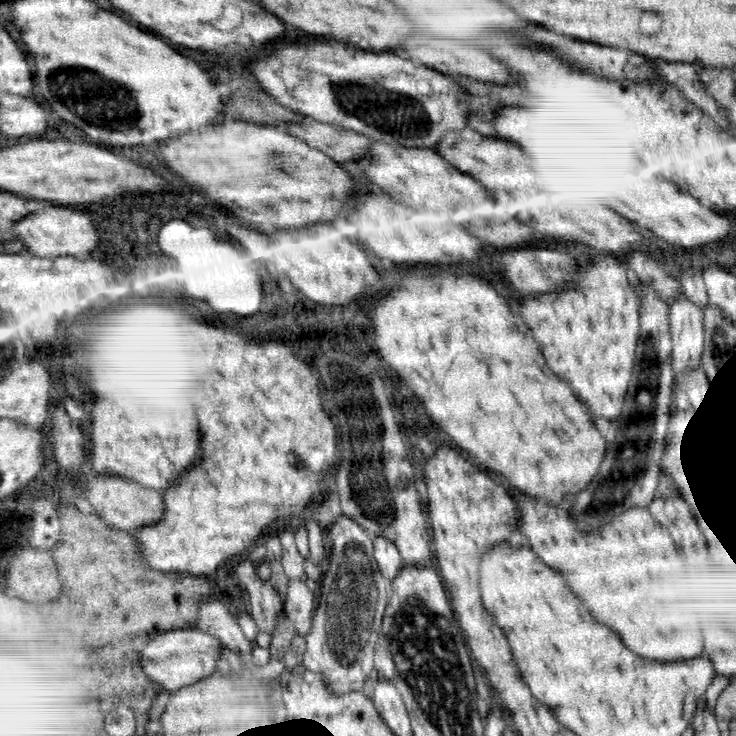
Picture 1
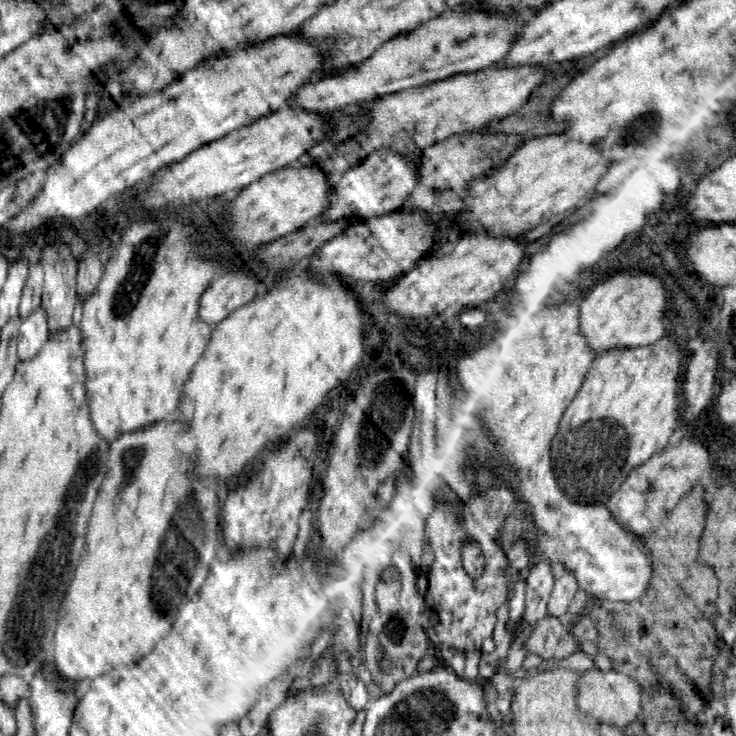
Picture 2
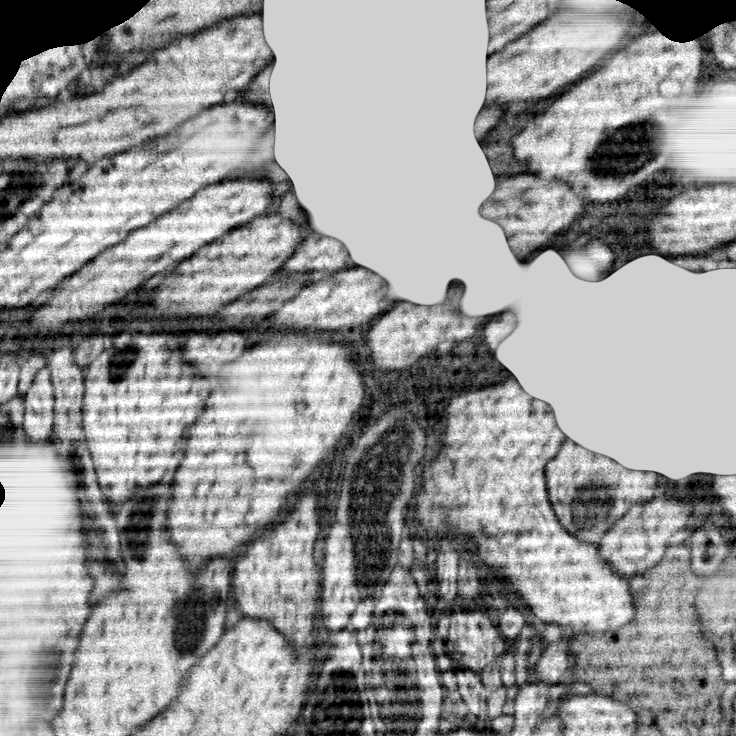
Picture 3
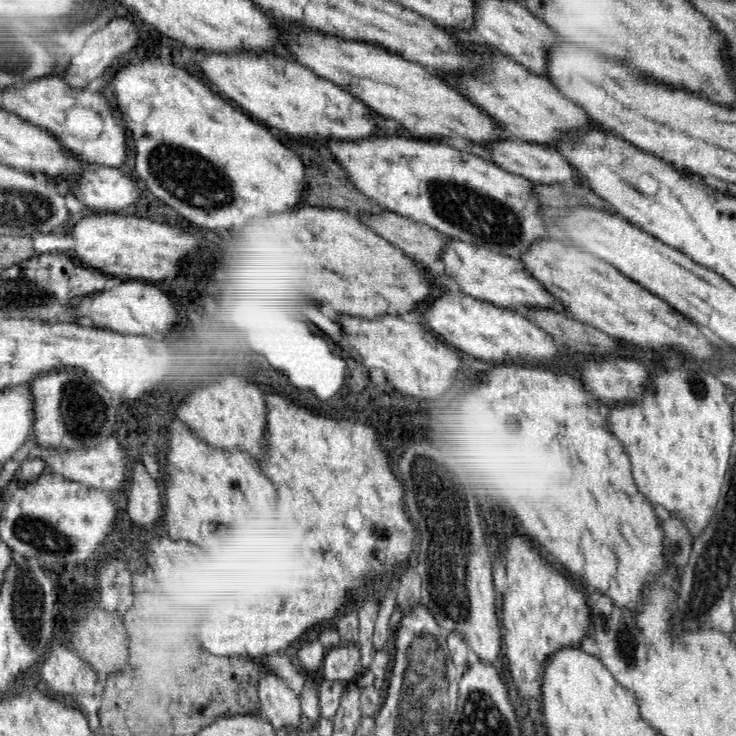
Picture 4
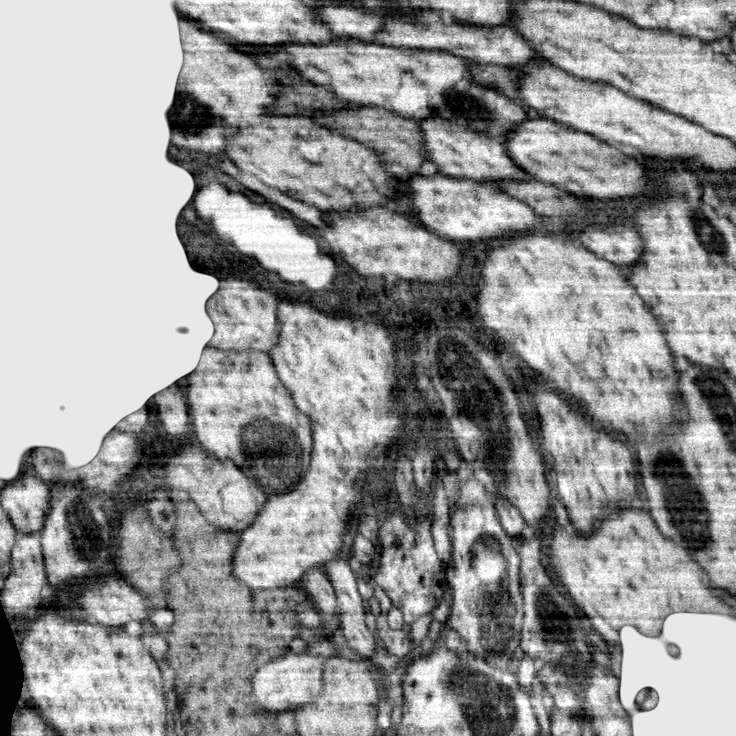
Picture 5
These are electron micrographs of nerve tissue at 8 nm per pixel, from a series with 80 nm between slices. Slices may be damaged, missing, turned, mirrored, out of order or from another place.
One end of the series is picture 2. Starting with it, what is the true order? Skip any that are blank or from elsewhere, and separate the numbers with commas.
2, 5, 3, 4, 1

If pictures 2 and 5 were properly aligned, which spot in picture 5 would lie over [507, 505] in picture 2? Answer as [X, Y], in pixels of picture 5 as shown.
[358, 484]

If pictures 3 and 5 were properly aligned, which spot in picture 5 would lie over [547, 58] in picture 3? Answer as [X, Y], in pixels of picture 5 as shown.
[253, 12]

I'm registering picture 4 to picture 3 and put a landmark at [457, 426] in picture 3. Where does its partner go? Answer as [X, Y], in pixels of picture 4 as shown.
[356, 446]

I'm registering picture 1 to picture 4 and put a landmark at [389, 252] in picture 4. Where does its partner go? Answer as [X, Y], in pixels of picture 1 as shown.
[291, 150]

